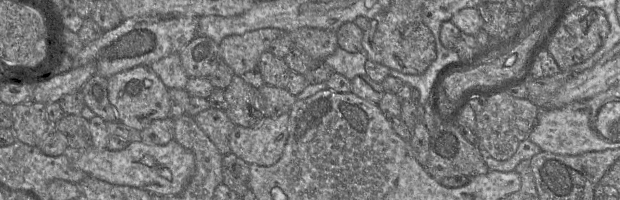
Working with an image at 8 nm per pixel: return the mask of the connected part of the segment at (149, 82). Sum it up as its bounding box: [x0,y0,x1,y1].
[108,66,169,131]

